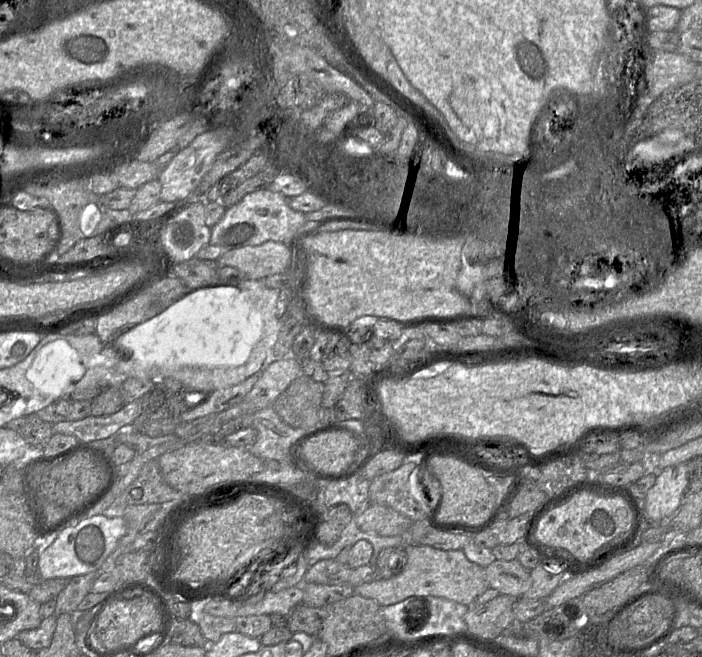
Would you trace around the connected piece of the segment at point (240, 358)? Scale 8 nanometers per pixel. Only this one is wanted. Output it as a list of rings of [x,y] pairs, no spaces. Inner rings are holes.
[[[215,285],[188,291],[182,297],[170,303],[146,321],[138,323],[133,329],[117,337],[111,342],[111,348],[130,356],[131,359],[134,359],[141,367],[158,369],[181,369],[184,367],[237,367],[246,363],[252,349],[262,338],[263,329],[264,321],[261,313],[254,306],[252,293],[244,292],[238,288],[237,285]]]

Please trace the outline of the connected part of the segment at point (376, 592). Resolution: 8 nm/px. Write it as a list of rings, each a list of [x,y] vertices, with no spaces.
[[[427,545],[406,546],[407,562],[403,569],[396,575],[388,578],[376,578],[354,587],[354,593],[375,600],[380,606],[393,605],[407,598],[419,598],[427,596],[444,597],[463,605],[472,605],[476,598],[490,588],[485,567],[473,563],[467,559],[462,549],[441,550]]]

